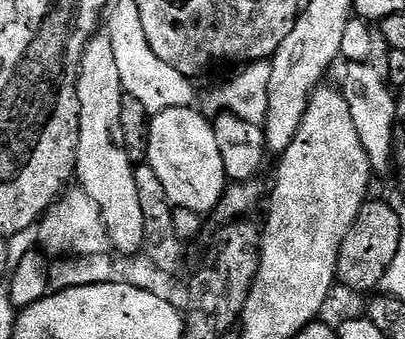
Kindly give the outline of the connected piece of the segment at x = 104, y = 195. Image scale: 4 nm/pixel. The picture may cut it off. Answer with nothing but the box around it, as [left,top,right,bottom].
[76,34,145,256]

